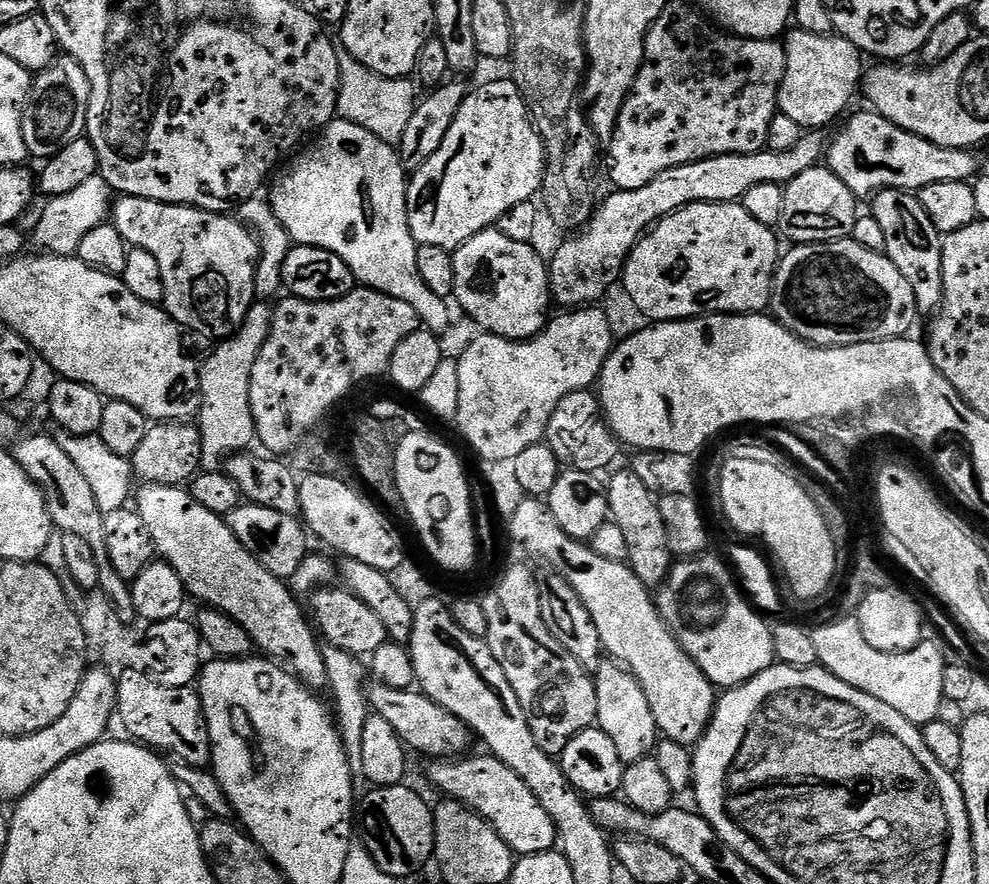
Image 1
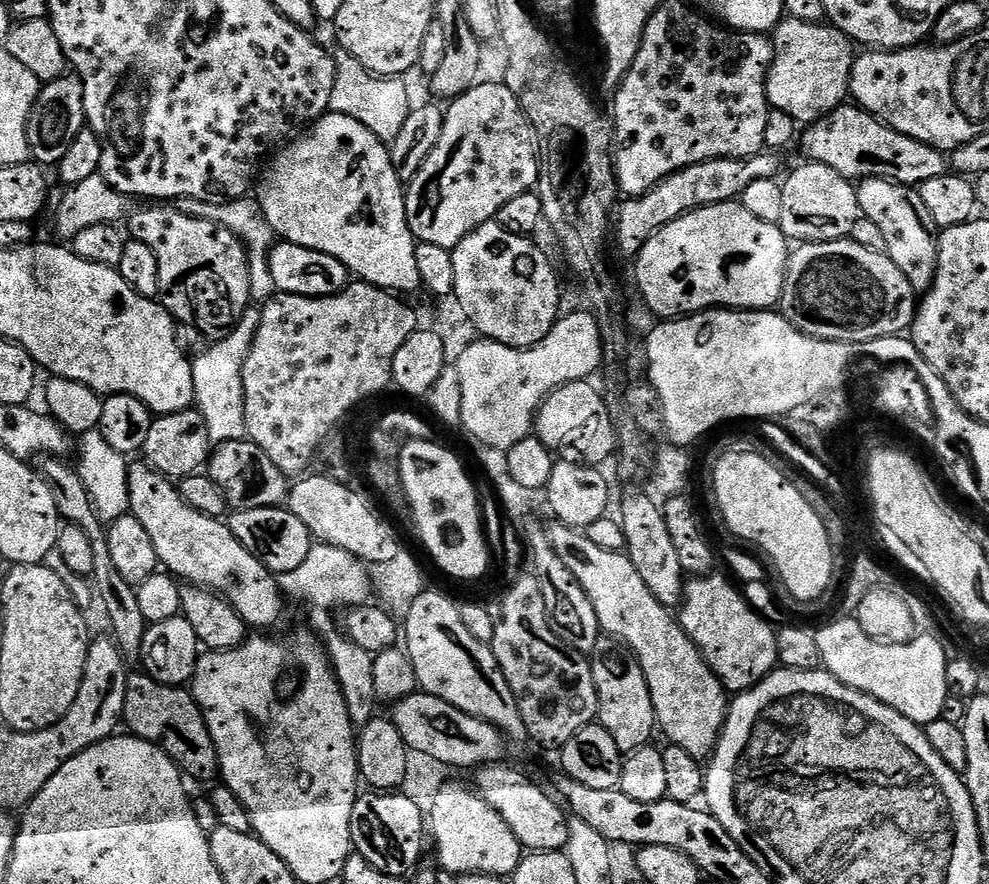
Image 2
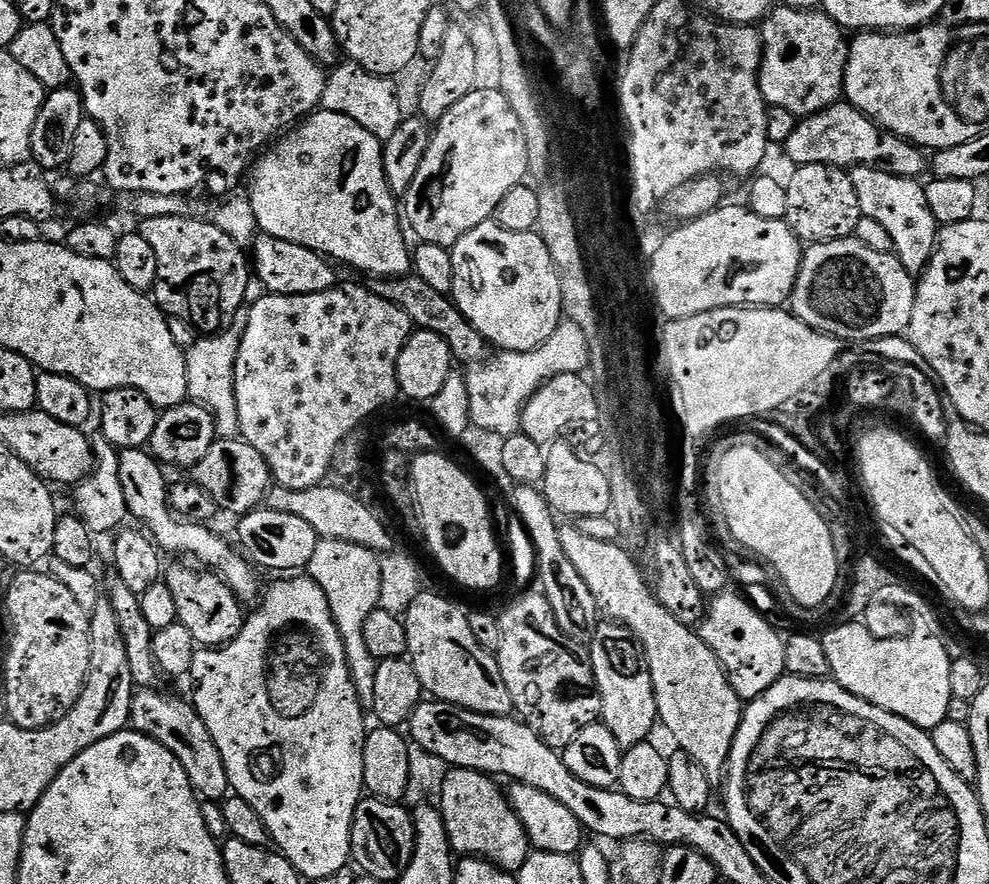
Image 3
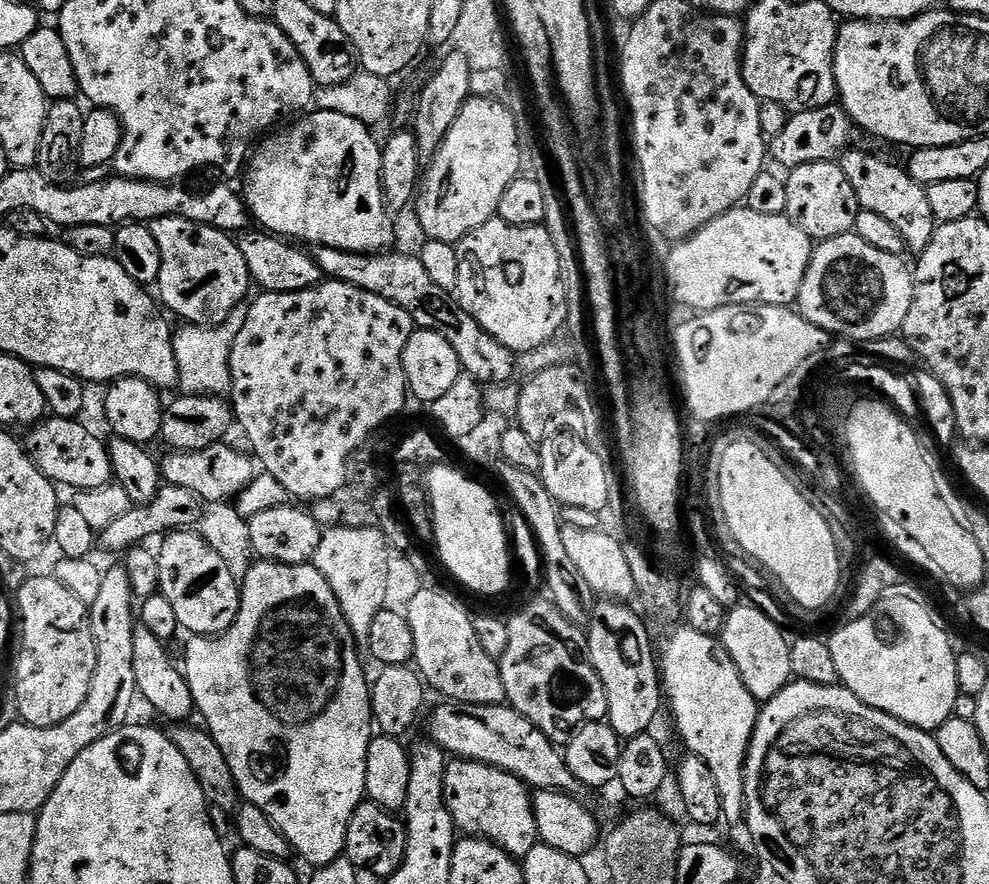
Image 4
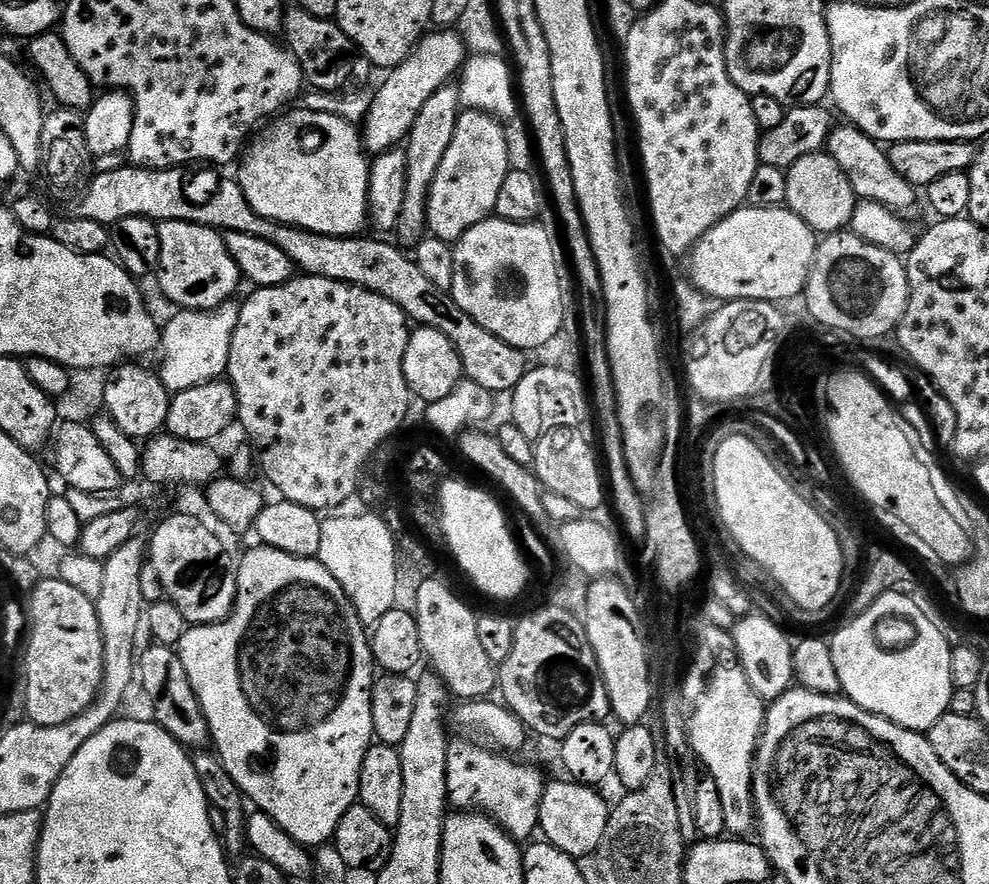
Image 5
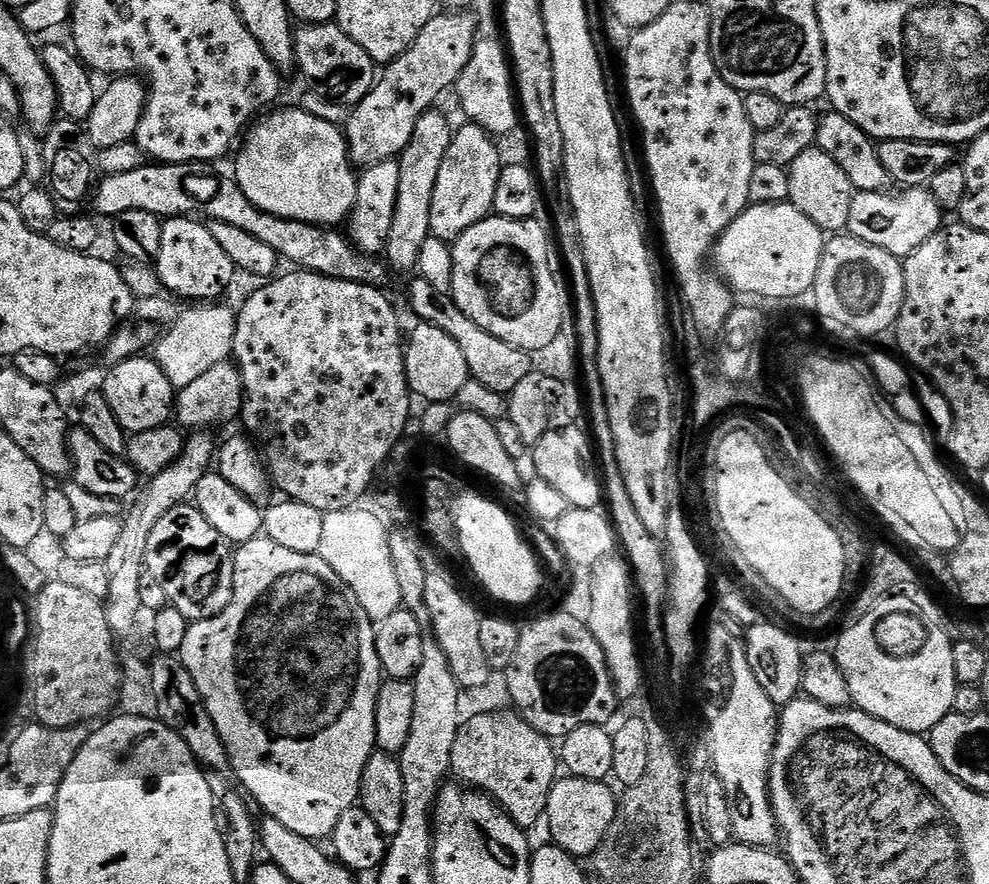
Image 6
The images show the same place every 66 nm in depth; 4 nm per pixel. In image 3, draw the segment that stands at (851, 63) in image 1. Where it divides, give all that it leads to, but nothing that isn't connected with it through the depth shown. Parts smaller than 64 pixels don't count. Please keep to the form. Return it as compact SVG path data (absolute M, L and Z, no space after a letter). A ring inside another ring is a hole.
M777 6L764 17L758 31L764 43L760 59L760 89L765 104L785 108L803 118L813 116L841 99L849 41L845 29L832 21L827 12L803 12Z

